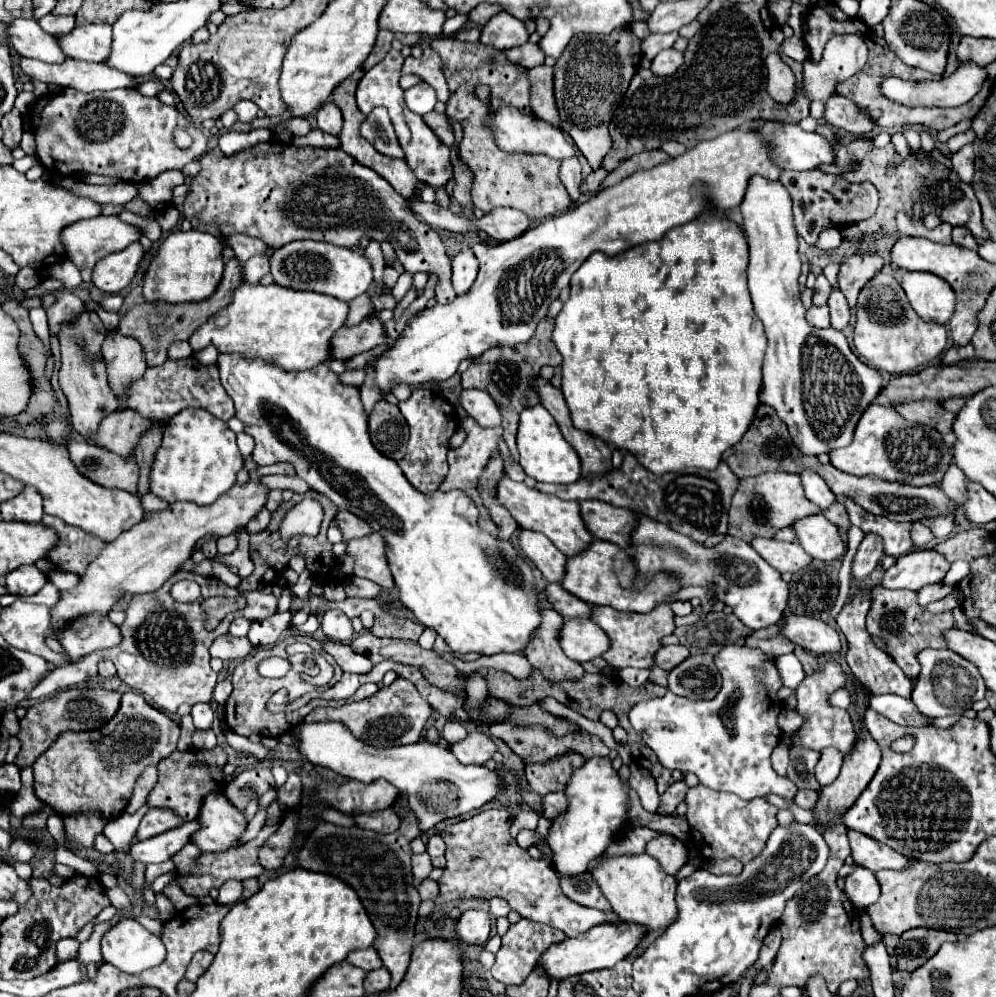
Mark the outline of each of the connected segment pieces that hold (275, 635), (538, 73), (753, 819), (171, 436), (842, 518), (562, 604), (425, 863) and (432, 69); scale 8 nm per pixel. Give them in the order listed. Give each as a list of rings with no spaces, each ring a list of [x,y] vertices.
[[[279,612],[261,622],[259,620],[251,622],[247,636],[253,646],[273,646],[279,642],[281,634],[289,628],[289,624],[291,624],[291,612]]]
[[[541,64],[527,70],[531,82],[531,110],[553,126],[559,126],[559,114],[553,98],[553,68]]]
[[[697,784],[689,788],[685,804],[685,818],[691,826],[697,850],[705,860],[737,858],[739,862],[747,864],[747,860],[753,860],[753,856],[761,854],[761,848],[765,848],[765,840],[769,840],[773,828],[777,828],[777,808],[767,804],[765,798],[741,800],[739,796],[717,792],[705,788],[703,784]]]
[[[185,408],[169,420],[163,432],[161,448],[157,448],[153,468],[149,472],[149,492],[169,504],[185,500],[209,506],[233,488],[241,466],[243,458],[239,454],[235,434],[227,424],[209,412],[203,412],[203,408]]]
[[[833,502],[833,506],[827,508],[823,514],[825,514],[827,520],[831,520],[833,524],[837,524],[841,530],[849,529],[849,516],[847,516],[845,508],[839,502]]]
[[[547,584],[543,596],[563,618],[587,618],[591,614],[591,604],[581,602],[577,596],[565,592],[559,584]]]
[[[419,854],[419,856],[413,856],[413,876],[415,876],[415,882],[421,882],[429,876],[429,872],[433,870],[433,864],[431,864],[431,858],[429,854]]]
[[[425,48],[421,58],[405,58],[405,64],[401,68],[401,74],[417,74],[421,76],[427,84],[431,84],[437,92],[437,100],[439,102],[447,102],[449,98],[449,88],[443,76],[443,64],[441,64],[441,56],[431,50]]]

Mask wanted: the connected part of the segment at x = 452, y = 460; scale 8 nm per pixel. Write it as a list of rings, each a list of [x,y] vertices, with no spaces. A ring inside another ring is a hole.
[[[465,416],[461,420],[461,428],[465,430],[467,438],[465,438],[465,442],[459,448],[449,450],[449,474],[441,482],[441,488],[439,490],[443,490],[443,492],[447,492],[447,490],[461,490],[461,492],[465,492],[477,504],[477,508],[479,508],[479,522],[477,522],[477,526],[479,528],[485,528],[485,532],[495,532],[495,524],[489,518],[489,512],[485,510],[485,506],[483,506],[483,502],[479,498],[477,482],[479,482],[479,476],[481,476],[483,466],[487,464],[487,460],[490,460],[493,452],[497,450],[499,440],[503,438],[503,428],[499,428],[499,426],[497,428],[483,428],[471,416]]]

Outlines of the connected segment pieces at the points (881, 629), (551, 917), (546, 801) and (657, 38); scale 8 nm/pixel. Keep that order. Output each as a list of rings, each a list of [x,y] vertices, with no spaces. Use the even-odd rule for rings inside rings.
[[[871,586],[871,608],[867,614],[867,632],[873,638],[883,640],[885,652],[895,660],[895,664],[905,672],[907,678],[917,678],[919,662],[917,652],[923,648],[945,648],[943,632],[955,626],[953,614],[931,614],[917,604],[913,590],[887,590],[883,586]]]
[[[491,808],[457,824],[445,826],[439,832],[447,844],[447,866],[445,874],[439,880],[441,898],[445,902],[471,896],[481,896],[487,900],[493,896],[501,896],[509,902],[511,910],[517,910],[523,918],[555,926],[563,930],[569,938],[579,936],[599,924],[621,924],[621,918],[613,910],[601,912],[569,900],[559,888],[559,880],[555,876],[551,860],[533,860],[527,850],[519,848],[517,842],[511,838],[511,822],[513,814],[503,808]]]
[[[549,792],[549,796],[543,796],[541,798],[541,804],[543,804],[543,816],[545,818],[555,818],[559,812],[565,810],[565,794],[563,792]]]
[[[669,32],[669,34],[649,34],[643,44],[641,44],[641,50],[643,50],[643,56],[653,60],[661,50],[673,46],[673,42],[677,40],[677,32]]]

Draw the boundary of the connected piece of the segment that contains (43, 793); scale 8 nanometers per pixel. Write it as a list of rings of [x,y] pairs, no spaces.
[[[125,692],[117,714],[107,724],[103,724],[97,730],[87,730],[87,732],[65,732],[51,744],[49,750],[45,750],[35,760],[33,764],[35,796],[61,816],[71,816],[77,812],[97,812],[105,820],[115,820],[125,812],[125,806],[129,804],[133,786],[137,778],[141,776],[141,772],[147,766],[157,766],[165,756],[177,750],[179,734],[181,730],[177,722],[173,722],[161,710],[149,706],[141,694]]]

